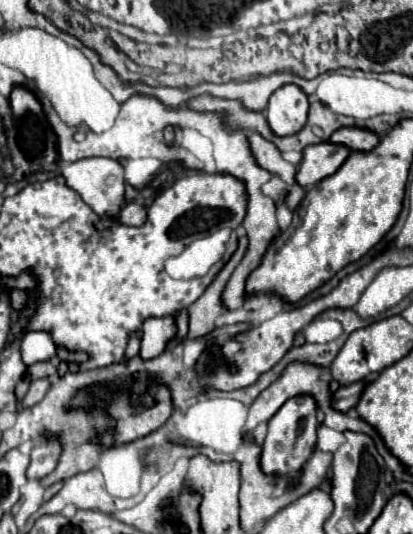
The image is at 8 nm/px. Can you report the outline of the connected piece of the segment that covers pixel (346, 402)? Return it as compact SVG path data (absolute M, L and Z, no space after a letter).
M363 381L353 383L353 385L347 385L347 387L339 387L339 391L333 393L333 407L337 411L345 411L345 413L351 411L357 405L363 387L365 387Z

